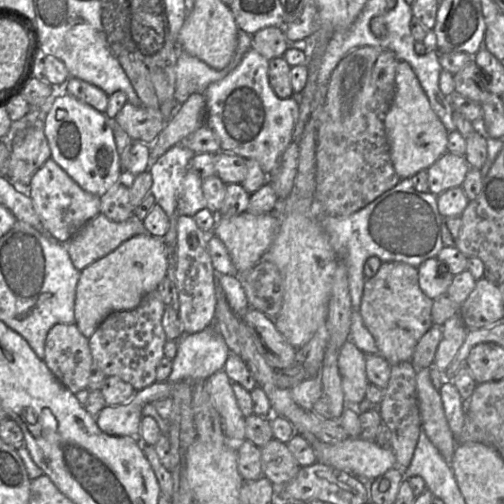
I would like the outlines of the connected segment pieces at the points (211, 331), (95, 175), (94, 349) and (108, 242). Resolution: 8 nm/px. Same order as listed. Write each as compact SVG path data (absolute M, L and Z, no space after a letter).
M215 326L203 331L182 335L173 359L172 371L165 382L205 381L212 374L223 371L231 354L225 339Z
M57 92L43 112L44 134L51 158L86 192L101 197L122 180L119 155L113 135L113 122L105 113L63 92Z
M153 290L136 308L112 313L103 320L88 342L93 363L106 377L117 376L131 384L135 391L156 382L156 370L164 357L163 348L167 341L161 322L165 308L160 294Z
M99 213L86 223L66 244L74 267L81 271L108 255L131 237L148 234L135 215L123 222L114 222Z

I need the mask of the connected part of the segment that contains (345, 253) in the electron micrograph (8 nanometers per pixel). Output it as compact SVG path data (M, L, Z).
M401 179L392 189L386 191L362 209L347 217L333 217L322 215L318 219L320 225L329 237L330 244L337 254L338 259L345 259L348 267L348 282L350 289L351 305L353 310L360 309L365 277L363 267L371 256L378 257L381 262L404 262L413 267L418 267L429 258L436 258L444 246L441 238L442 215L438 211L437 195L431 192L418 192L411 179Z

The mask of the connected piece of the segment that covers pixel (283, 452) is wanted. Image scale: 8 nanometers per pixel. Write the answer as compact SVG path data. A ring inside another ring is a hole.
M271 439L260 448L262 473L275 487L284 486L290 482L301 468L287 443Z

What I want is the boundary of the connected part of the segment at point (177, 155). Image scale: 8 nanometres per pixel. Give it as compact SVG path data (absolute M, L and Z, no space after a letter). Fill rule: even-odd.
M179 143L156 161L152 161L148 169L152 177L150 193L168 218L171 218L179 207L184 175L195 154Z

